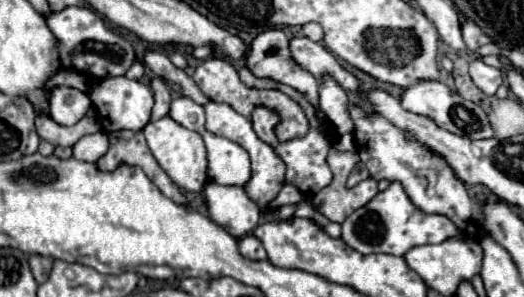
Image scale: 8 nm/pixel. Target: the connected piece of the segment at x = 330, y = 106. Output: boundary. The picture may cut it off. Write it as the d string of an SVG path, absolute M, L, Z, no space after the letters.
M323 75L319 81L319 103L329 123L335 127L337 133L351 133L353 123L347 115L347 93L331 75Z

